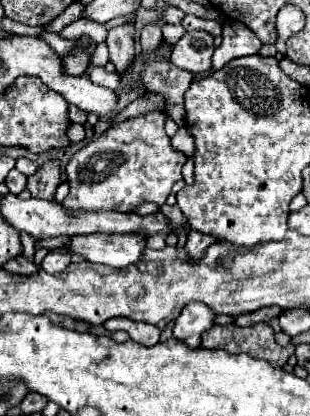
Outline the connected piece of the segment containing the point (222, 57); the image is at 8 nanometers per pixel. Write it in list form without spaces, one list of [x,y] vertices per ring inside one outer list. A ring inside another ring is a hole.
[[[227,22],[223,26],[223,42],[213,54],[213,70],[221,70],[229,60],[257,54],[261,40],[241,22]]]

